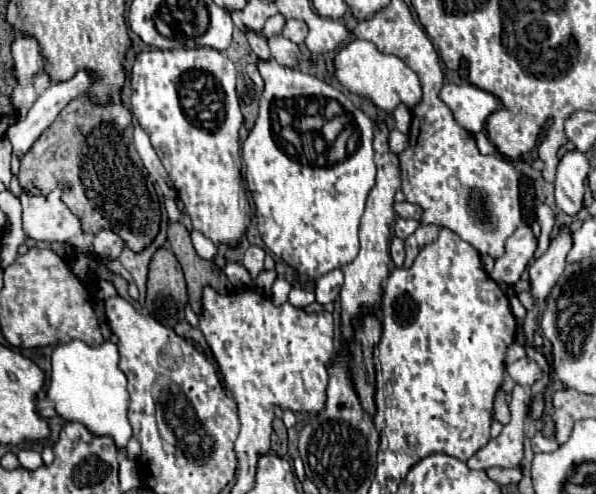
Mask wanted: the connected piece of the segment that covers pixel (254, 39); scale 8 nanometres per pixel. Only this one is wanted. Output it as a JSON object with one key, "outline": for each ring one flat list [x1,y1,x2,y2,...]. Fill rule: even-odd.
{"outline":[[243,26,243,32,245,32,245,36,247,36,247,42,249,42,251,50,253,50,259,58,267,60,267,58,271,56,271,54,269,54,267,40,265,40,265,38,261,38,261,36,257,36,257,34,255,34,255,30,253,30,253,28,249,28,249,26]]}

